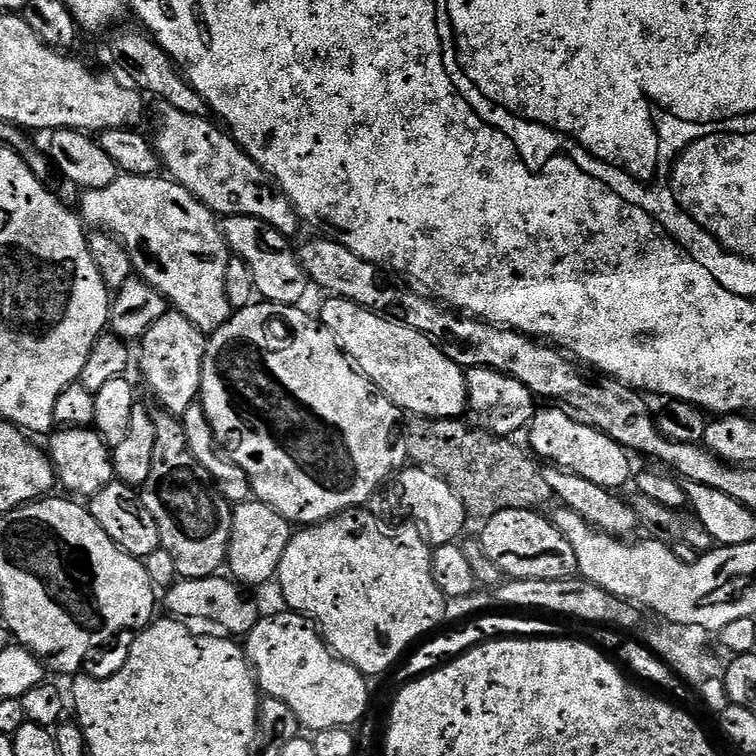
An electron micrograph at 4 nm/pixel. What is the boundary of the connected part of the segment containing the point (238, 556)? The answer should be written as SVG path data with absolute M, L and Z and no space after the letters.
M249 498L235 505L232 510L232 540L228 543L226 568L239 583L245 586L264 584L275 577L282 554L290 542L293 525L268 504Z

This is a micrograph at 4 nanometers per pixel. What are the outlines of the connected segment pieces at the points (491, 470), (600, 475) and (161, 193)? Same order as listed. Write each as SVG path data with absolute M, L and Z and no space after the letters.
M412 416L406 424L409 461L439 474L458 494L465 513L480 516L481 521L502 510L540 510L543 504L553 503L541 465L527 451L524 453L515 439L495 436L464 422L460 418L431 420L428 416Z
M544 406L541 412L539 409L526 429L527 436L532 443L531 451L541 461L548 460L544 462L563 468L565 472L578 478L586 478L586 482L594 482L594 486L620 490L628 479L628 483L633 479L634 471L632 472L632 464L628 461L628 449L614 442L606 433L599 432L597 428L586 426L563 407Z
M117 175L116 181L102 190L81 191L79 215L85 225L111 232L126 246L132 259L135 275L164 295L175 311L182 313L205 334L217 332L232 315L234 309L226 298L226 266L230 249L224 240L221 221L194 194L186 191L171 178L155 176Z

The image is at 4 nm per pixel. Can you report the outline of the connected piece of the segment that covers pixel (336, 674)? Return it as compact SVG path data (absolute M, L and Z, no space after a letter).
M283 611L277 616L261 615L242 644L261 693L286 702L309 733L356 726L368 712L369 681L364 673L340 659L307 616Z

